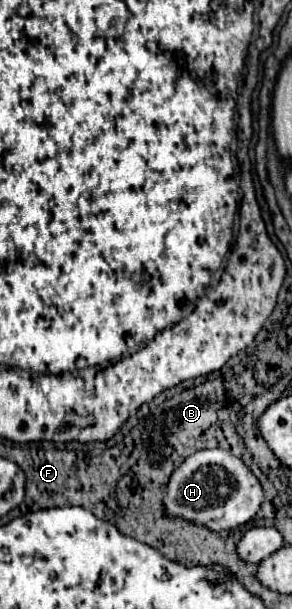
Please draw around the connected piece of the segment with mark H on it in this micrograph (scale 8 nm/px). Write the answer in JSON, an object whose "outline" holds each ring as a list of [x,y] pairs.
{"outline":[[[203,449],[185,459],[177,469],[173,471],[167,484],[163,498],[165,515],[169,517],[179,517],[189,523],[197,523],[199,527],[209,527],[211,531],[221,531],[221,529],[235,529],[249,519],[255,517],[263,503],[263,489],[261,483],[255,479],[255,475],[245,467],[241,459],[235,459],[229,451],[225,449]]]}

